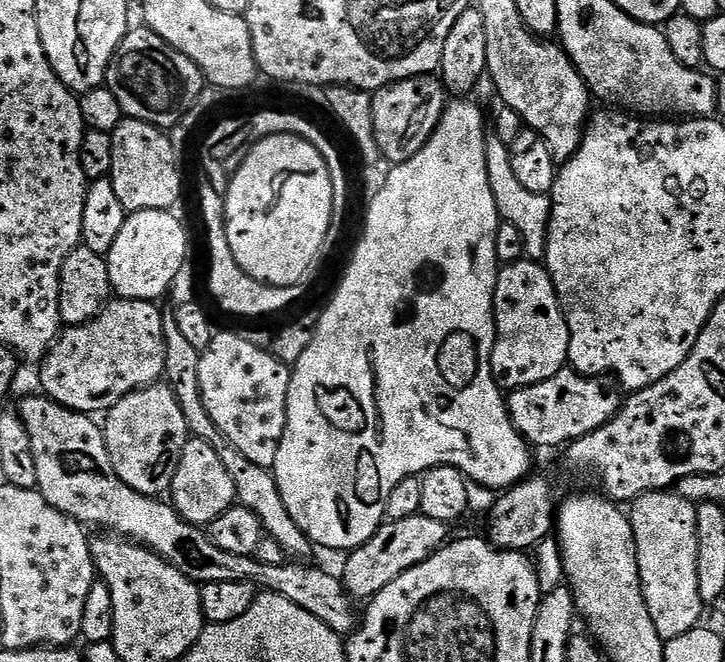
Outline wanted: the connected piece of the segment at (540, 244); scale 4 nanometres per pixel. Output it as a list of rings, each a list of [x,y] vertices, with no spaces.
[[[494,134],[487,137],[486,168],[490,174],[490,190],[494,190],[496,209],[500,211],[503,223],[515,226],[522,234],[524,254],[529,260],[543,261],[548,254],[548,235],[552,217],[551,195],[534,194],[522,186],[522,181],[514,175],[514,166],[510,166],[508,145]]]

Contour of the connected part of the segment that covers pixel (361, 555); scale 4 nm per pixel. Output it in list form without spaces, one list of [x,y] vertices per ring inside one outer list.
[[[423,514],[401,520],[388,520],[381,524],[379,530],[361,548],[351,549],[347,553],[348,561],[344,564],[344,572],[342,571],[344,588],[353,601],[371,601],[372,597],[386,590],[386,586],[390,586],[394,578],[426,562],[439,548],[449,543],[448,532],[449,525],[434,522],[434,518],[426,518]]]

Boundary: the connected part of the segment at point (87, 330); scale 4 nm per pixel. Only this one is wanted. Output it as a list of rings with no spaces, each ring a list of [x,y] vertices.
[[[113,298],[90,322],[73,328],[65,327],[39,365],[40,384],[45,388],[41,389],[63,408],[73,408],[85,414],[104,414],[119,400],[126,398],[126,394],[157,383],[165,375],[168,363],[164,337],[165,313],[159,312],[156,307],[150,300]]]

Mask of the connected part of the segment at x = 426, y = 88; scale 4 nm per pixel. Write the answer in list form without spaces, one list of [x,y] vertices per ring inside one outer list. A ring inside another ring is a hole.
[[[435,75],[415,76],[380,88],[372,97],[374,106],[374,138],[378,138],[381,157],[394,165],[406,162],[426,146],[444,119],[444,109],[450,96]]]

